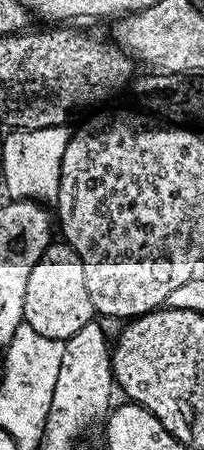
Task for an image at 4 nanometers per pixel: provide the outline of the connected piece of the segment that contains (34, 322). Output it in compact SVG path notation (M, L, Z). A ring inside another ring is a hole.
M51 242L42 260L32 265L28 285L24 285L22 322L43 337L65 341L74 333L79 333L95 315L92 297L88 297L88 284L84 281L84 265L80 257L76 257L76 253L66 242Z

